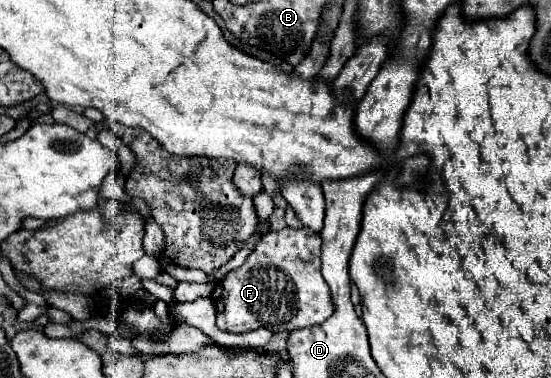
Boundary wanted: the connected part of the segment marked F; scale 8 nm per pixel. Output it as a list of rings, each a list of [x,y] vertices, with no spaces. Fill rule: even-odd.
[[[307,227],[265,233],[247,261],[215,285],[211,301],[217,309],[217,327],[229,333],[247,333],[259,327],[291,333],[323,323],[333,313],[333,305],[329,285],[321,275],[319,251],[321,237]]]

